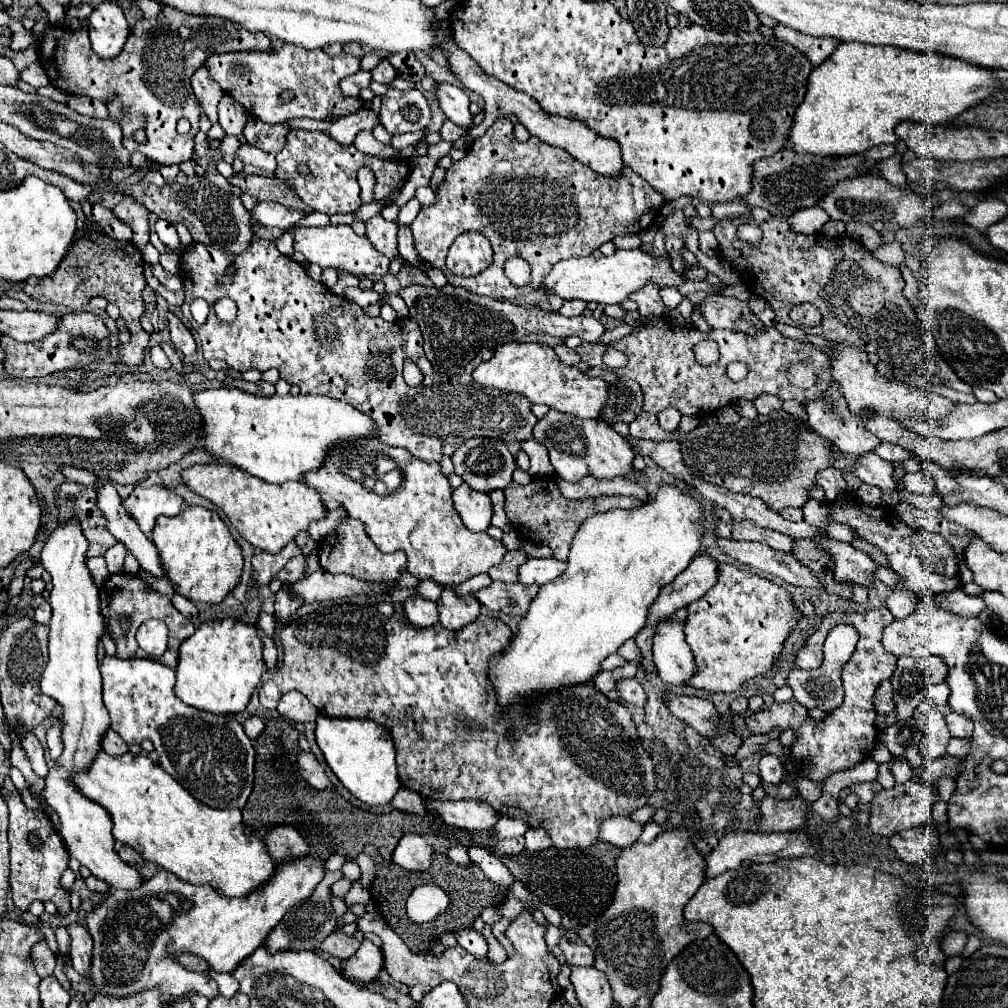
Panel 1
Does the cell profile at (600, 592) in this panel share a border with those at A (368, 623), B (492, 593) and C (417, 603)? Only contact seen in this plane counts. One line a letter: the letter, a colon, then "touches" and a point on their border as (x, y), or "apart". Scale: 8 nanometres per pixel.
A: touches (523, 697)
B: touches (531, 601)
C: apart

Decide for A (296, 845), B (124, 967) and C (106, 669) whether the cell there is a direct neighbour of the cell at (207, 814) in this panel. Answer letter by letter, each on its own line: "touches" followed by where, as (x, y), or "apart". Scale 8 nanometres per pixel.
A: touches (266, 850)
B: touches (214, 886)
C: touches (191, 794)

